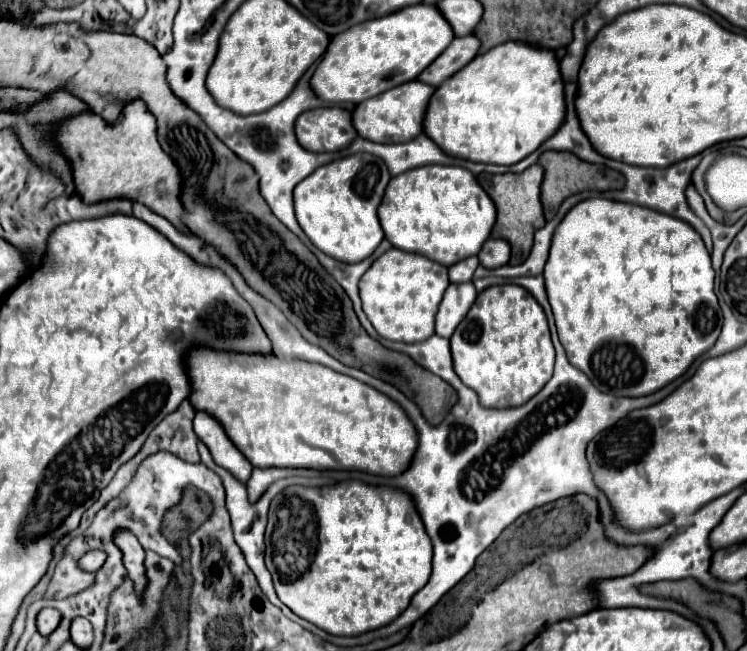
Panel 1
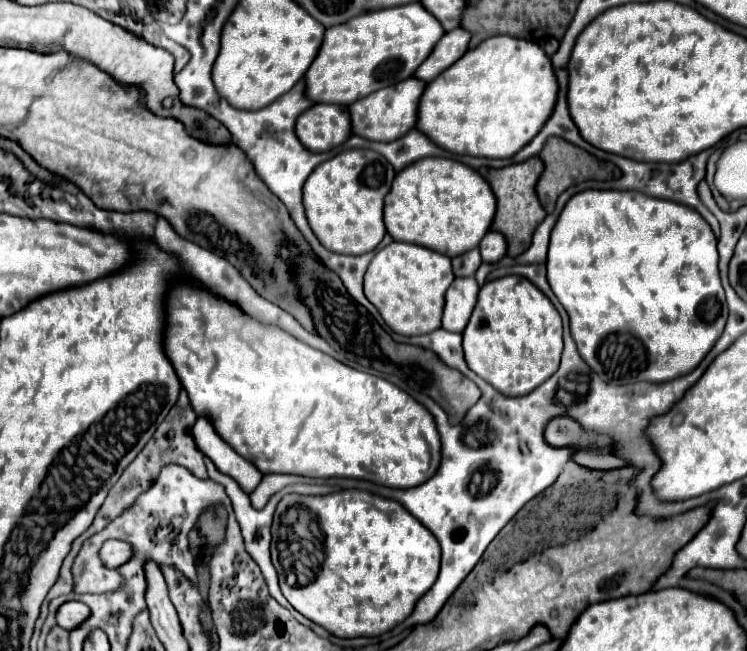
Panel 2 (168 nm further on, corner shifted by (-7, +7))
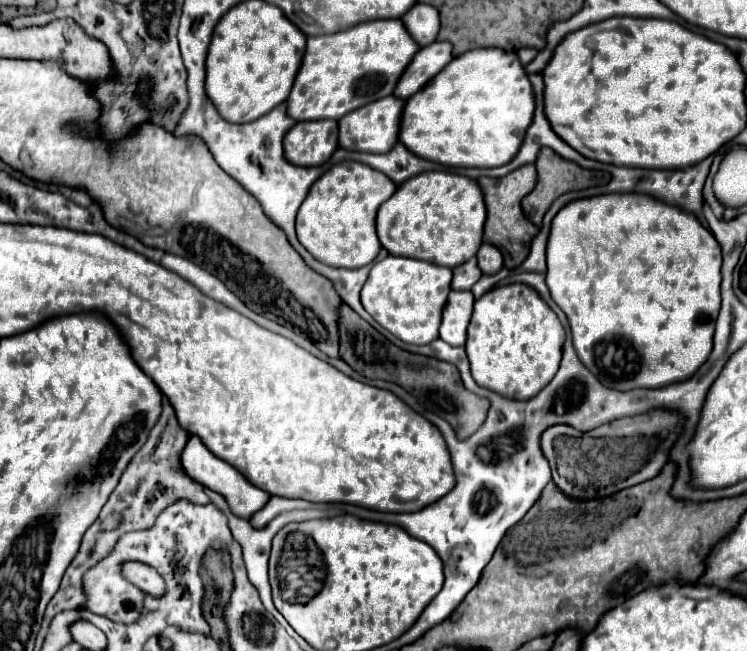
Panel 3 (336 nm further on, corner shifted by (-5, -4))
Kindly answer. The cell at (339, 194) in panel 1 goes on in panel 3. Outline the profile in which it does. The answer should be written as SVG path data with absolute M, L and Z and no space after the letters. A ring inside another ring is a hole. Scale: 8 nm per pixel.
M336 163L310 187L300 205L296 217L300 243L314 255L314 259L330 267L358 269L372 263L382 247L376 235L376 211L394 191L396 185L386 175L364 163Z

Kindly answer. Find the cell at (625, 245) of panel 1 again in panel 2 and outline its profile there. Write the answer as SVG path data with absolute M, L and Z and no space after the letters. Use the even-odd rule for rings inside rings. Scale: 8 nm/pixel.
M584 190L574 194L562 214L558 216L556 228L550 236L550 248L548 248L548 284L552 292L558 296L560 304L570 316L570 330L576 340L580 356L586 360L586 364L598 372L598 376L608 384L632 384L632 382L668 382L678 376L688 374L700 360L710 352L710 348L720 338L728 308L724 302L724 288L720 284L718 269L719 255L717 250L717 238L708 226L708 222L702 220L698 212L684 204L676 204L672 200L660 200L654 196L646 196L642 192L634 190Z

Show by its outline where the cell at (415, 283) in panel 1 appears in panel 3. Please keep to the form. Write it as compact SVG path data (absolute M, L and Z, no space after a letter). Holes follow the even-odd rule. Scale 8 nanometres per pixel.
M388 255L372 267L368 281L362 288L362 305L384 329L404 343L426 345L438 339L442 307L450 293L450 279L452 271L448 267Z

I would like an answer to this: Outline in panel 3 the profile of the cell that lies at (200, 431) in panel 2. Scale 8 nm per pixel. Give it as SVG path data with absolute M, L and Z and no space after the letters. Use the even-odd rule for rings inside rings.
M190 437L184 453L182 453L182 467L184 471L198 483L202 483L204 487L210 487L214 491L218 491L220 495L226 495L226 501L230 503L230 509L236 515L242 515L244 519L248 519L254 511L258 511L258 507L266 505L266 499L270 499L270 495L258 487L254 487L240 471L236 471L232 465L228 465L226 461L218 459L212 451L208 451L208 447L202 443L200 437Z

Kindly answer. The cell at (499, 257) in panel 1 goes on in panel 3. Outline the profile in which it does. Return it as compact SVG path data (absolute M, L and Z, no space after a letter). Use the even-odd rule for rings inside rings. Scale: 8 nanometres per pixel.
M484 243L476 257L478 257L478 267L484 275L492 275L502 269L502 253L490 243Z

